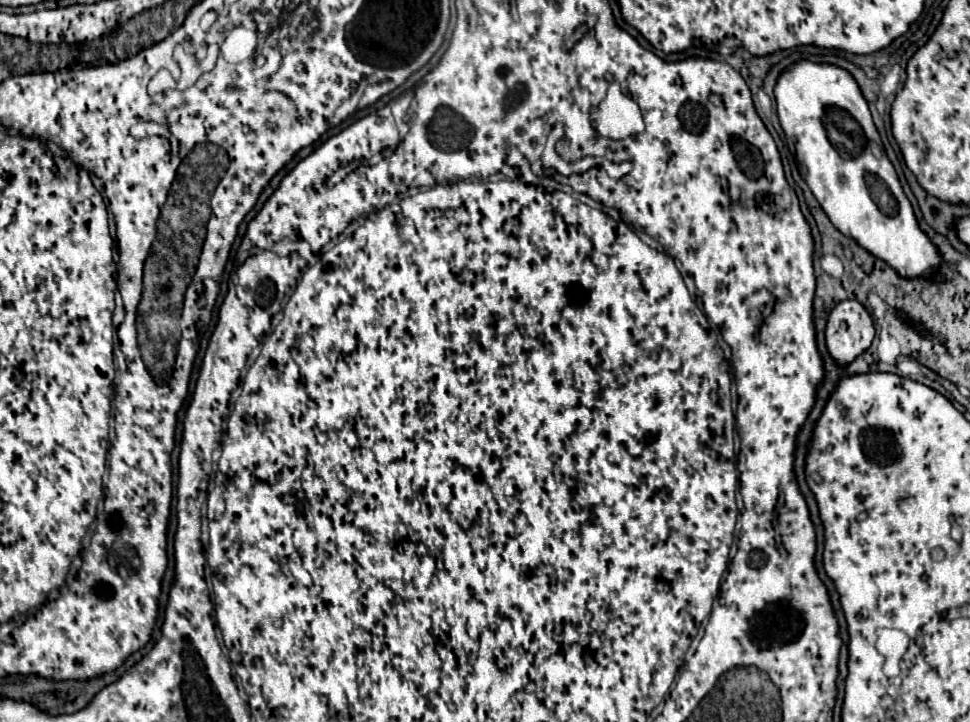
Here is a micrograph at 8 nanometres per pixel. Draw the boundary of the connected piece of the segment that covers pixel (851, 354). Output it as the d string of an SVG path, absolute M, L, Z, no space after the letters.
M843 300L829 314L825 338L829 354L837 362L852 362L875 338L873 318L861 302Z

